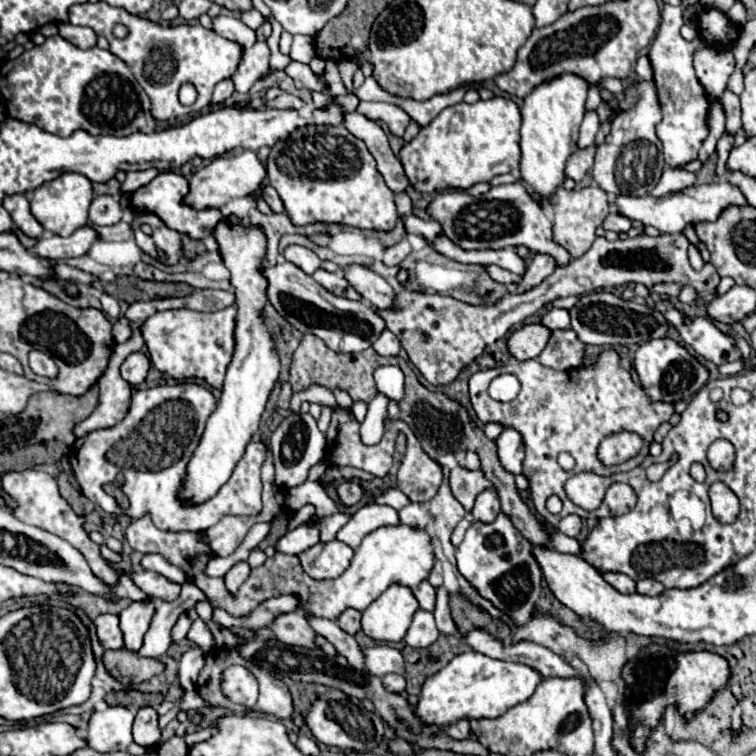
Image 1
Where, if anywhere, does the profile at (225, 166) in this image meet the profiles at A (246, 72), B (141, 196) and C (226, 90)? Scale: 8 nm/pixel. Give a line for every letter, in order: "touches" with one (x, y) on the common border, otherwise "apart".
A: apart
B: touches (194, 207)
C: apart

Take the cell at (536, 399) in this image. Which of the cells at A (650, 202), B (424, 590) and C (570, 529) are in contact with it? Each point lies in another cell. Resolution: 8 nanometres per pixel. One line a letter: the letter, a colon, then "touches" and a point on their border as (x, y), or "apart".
A: apart
B: apart
C: touches (571, 513)

